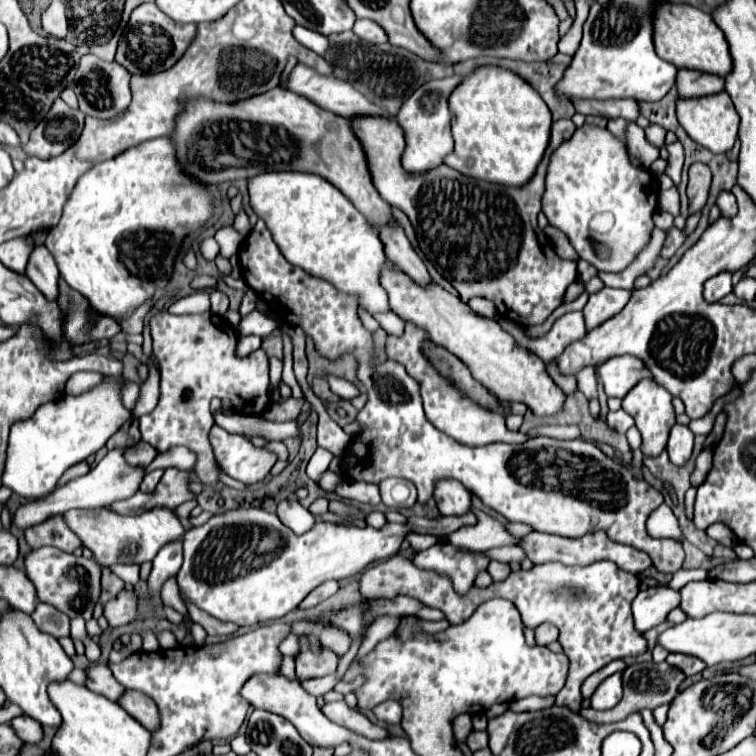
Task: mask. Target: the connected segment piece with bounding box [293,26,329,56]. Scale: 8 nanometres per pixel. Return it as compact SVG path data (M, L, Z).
M295 26L293 36L297 38L297 42L301 42L303 46L307 46L309 50L313 50L319 56L323 56L329 50L329 40L323 34L313 32L313 30L305 28L305 26Z

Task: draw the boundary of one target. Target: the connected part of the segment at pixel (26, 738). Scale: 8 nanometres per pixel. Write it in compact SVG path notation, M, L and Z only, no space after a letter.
M17 716L11 722L13 722L13 730L25 744L39 744L43 740L43 728L35 720L27 716Z

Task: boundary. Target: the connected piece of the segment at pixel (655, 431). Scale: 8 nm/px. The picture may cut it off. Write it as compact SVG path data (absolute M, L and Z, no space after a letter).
M643 378L637 382L637 386L633 386L629 390L629 394L623 398L623 408L625 412L633 414L635 418L635 426L639 428L641 436L643 436L643 454L647 456L657 456L661 454L661 450L665 448L667 444L667 436L669 436L669 430L673 428L675 424L675 410L673 410L673 394L659 386L653 378Z

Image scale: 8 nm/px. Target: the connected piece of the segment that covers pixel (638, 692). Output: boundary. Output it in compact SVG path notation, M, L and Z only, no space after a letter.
M641 662L641 664L631 664L625 668L623 672L623 698L621 702L611 708L611 710L591 710L589 718L593 722L617 722L621 718L627 718L631 712L635 710L643 710L643 708L657 708L661 704L671 704L671 700L677 696L679 692L679 684L685 680L685 674L679 670L679 668L673 668L669 666L667 662L661 662L661 664L655 664L655 662Z

